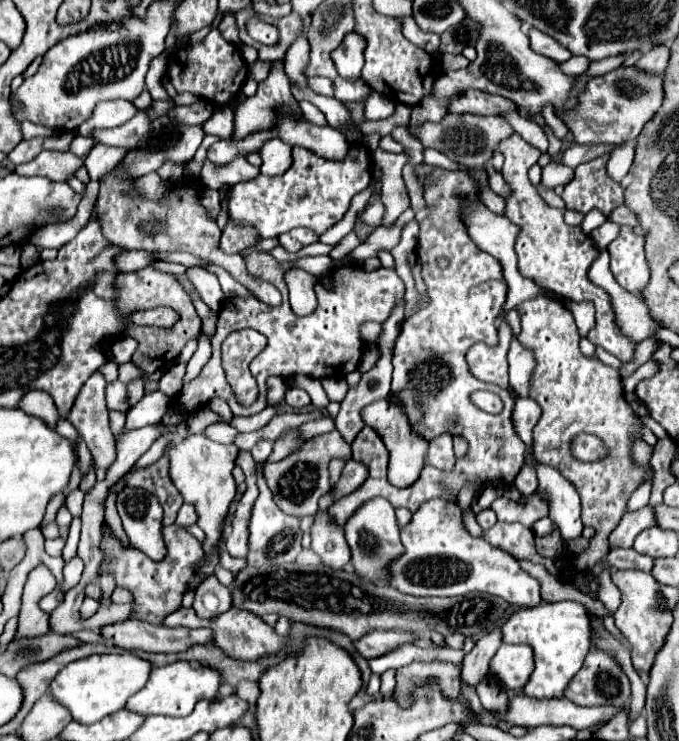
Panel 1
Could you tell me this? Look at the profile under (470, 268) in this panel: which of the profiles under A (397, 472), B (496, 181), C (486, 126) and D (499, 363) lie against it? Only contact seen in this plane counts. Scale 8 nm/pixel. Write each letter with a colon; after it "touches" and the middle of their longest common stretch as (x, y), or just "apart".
A: touches (388, 460)
B: touches (488, 175)
C: touches (472, 168)
D: touches (487, 345)

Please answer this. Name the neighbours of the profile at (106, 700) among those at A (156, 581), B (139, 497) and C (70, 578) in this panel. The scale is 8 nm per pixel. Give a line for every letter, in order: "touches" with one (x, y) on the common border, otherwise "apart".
A: apart
B: apart
C: apart

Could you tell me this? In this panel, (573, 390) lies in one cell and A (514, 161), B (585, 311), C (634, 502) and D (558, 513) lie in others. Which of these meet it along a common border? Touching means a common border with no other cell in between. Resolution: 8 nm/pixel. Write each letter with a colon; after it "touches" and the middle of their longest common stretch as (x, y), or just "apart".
A: touches (557, 298)
B: touches (573, 319)
C: touches (633, 491)
D: touches (571, 483)

